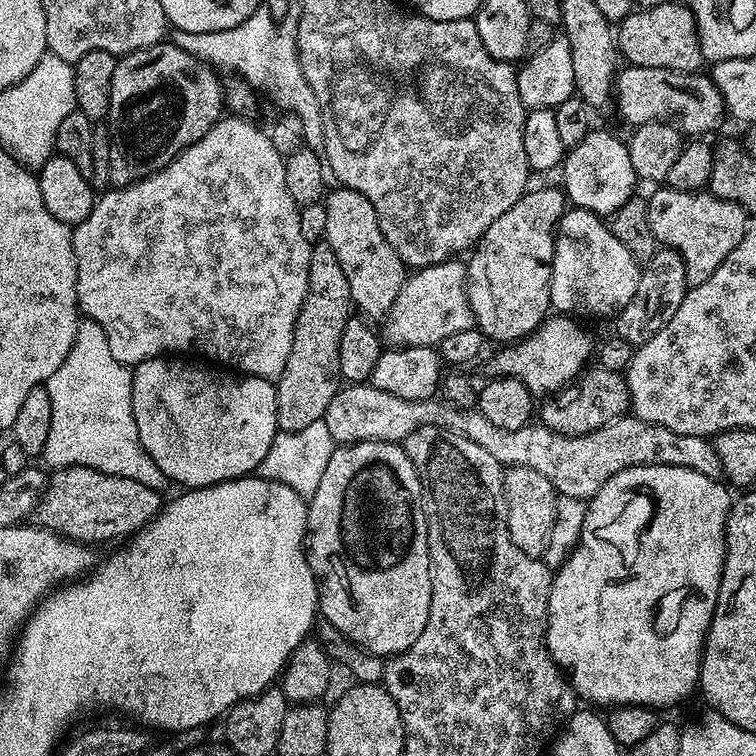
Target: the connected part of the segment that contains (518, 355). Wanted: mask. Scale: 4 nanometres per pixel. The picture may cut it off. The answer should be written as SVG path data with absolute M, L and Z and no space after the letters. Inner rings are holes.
M568 314L549 315L535 332L494 353L488 360L489 373L518 378L536 398L559 392L585 371L587 360L594 356L594 340L592 344L591 334L576 320Z

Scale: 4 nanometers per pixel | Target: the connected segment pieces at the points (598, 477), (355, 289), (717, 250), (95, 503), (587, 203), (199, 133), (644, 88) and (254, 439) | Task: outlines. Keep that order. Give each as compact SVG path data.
M352 382L341 387L330 406L326 406L323 422L337 445L367 440L402 442L414 430L436 424L468 436L470 442L494 454L501 466L526 466L538 470L538 474L550 481L561 497L570 500L587 501L610 478L614 478L618 470L630 466L686 466L686 470L698 470L698 474L706 474L706 478L720 480L722 476L718 456L709 439L694 434L674 434L674 430L666 430L666 426L642 422L631 414L619 416L614 422L585 436L558 434L539 422L529 422L518 430L502 430L494 426L494 422L489 422L479 407L465 410L436 398L403 400L394 398L394 394L386 394L386 390L378 390L370 382Z
M336 186L327 193L323 201L326 210L326 226L322 235L323 243L334 250L338 263L346 273L346 282L350 282L350 294L353 305L360 308L365 317L372 322L383 321L390 306L398 298L406 279L406 265L404 259L396 253L394 246L382 234L382 226L378 222L378 214L366 198L353 188Z
M660 186L653 196L647 197L648 225L653 241L665 248L672 248L682 258L689 288L702 286L718 266L742 242L748 229L750 213L734 202L713 196L711 191L687 192Z
M81 464L58 468L51 474L34 511L35 523L85 546L97 546L103 540L116 540L119 536L129 537L150 523L162 507L161 493L142 486L142 482L134 482L134 478L106 474Z
M593 130L578 142L578 146L567 149L562 161L564 184L562 191L569 205L590 210L601 218L611 217L622 205L633 199L632 192L638 187L634 166L630 166L627 143L612 132Z
M171 42L134 50L117 59L106 117L112 136L109 178L113 185L133 184L162 170L178 153L198 142L198 138L202 138L222 119L226 108L226 88L223 83L220 85L216 73L217 69L212 64L205 63Z
M624 66L617 71L616 82L614 85L614 108L620 111L622 119L628 126L638 124L649 124L650 122L662 122L672 124L680 129L681 133L688 138L700 138L704 132L712 132L720 124L720 119L725 119L726 109L724 99L714 86L711 75L700 76L699 71L679 72L678 70L662 70L654 66Z
M165 354L144 360L132 368L134 422L138 422L138 438L146 454L154 458L154 464L162 470L165 481L172 483L173 480L184 490L205 488L255 473L278 431L275 383L263 380L261 376L215 372L212 369L215 367L191 364L188 360L191 359Z

